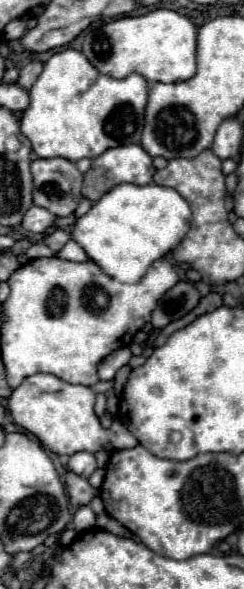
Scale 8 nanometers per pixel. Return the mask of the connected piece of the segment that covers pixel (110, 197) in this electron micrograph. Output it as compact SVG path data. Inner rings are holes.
M148 183L144 187L118 185L110 193L106 193L100 201L96 201L90 207L90 211L76 221L72 237L74 241L78 241L78 245L82 245L82 249L86 249L88 257L104 273L110 273L110 277L122 283L138 283L156 259L162 259L170 249L174 249L182 241L182 237L190 229L190 219L192 219L190 205L182 199L178 191L170 187L162 187L156 183Z

